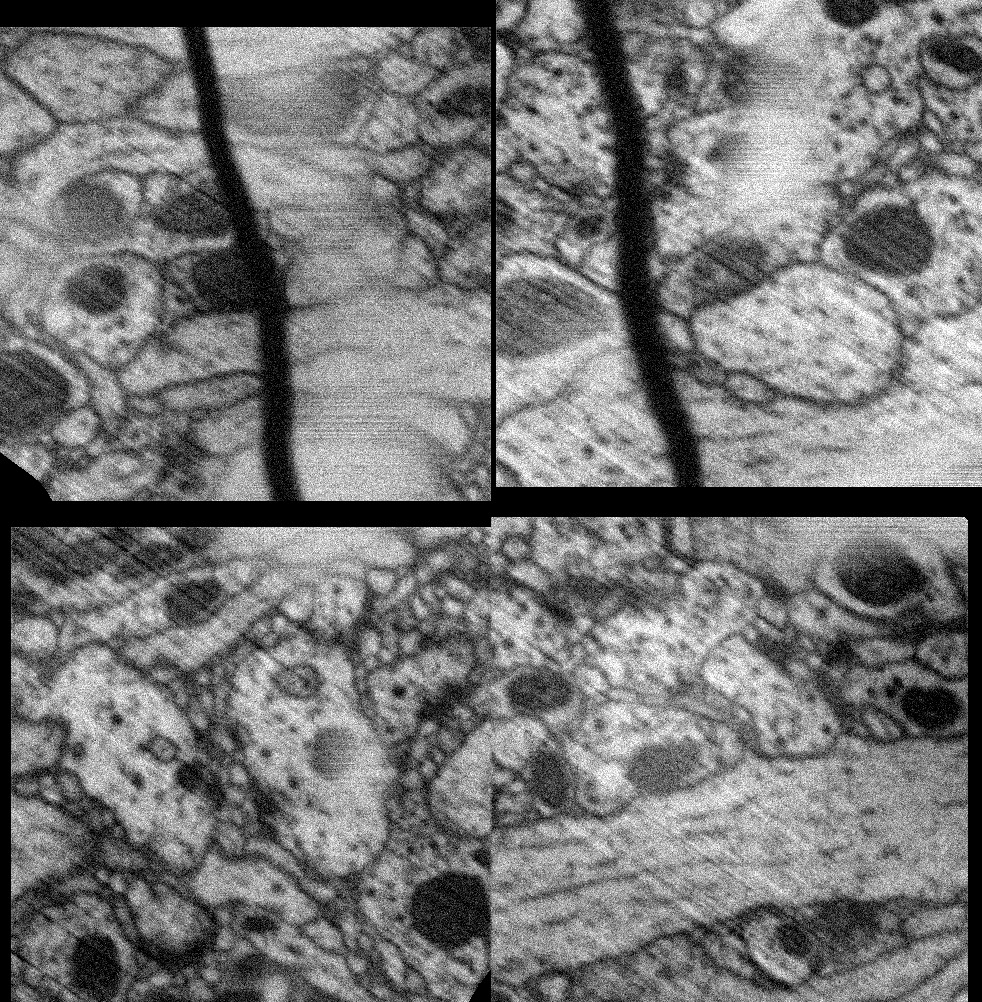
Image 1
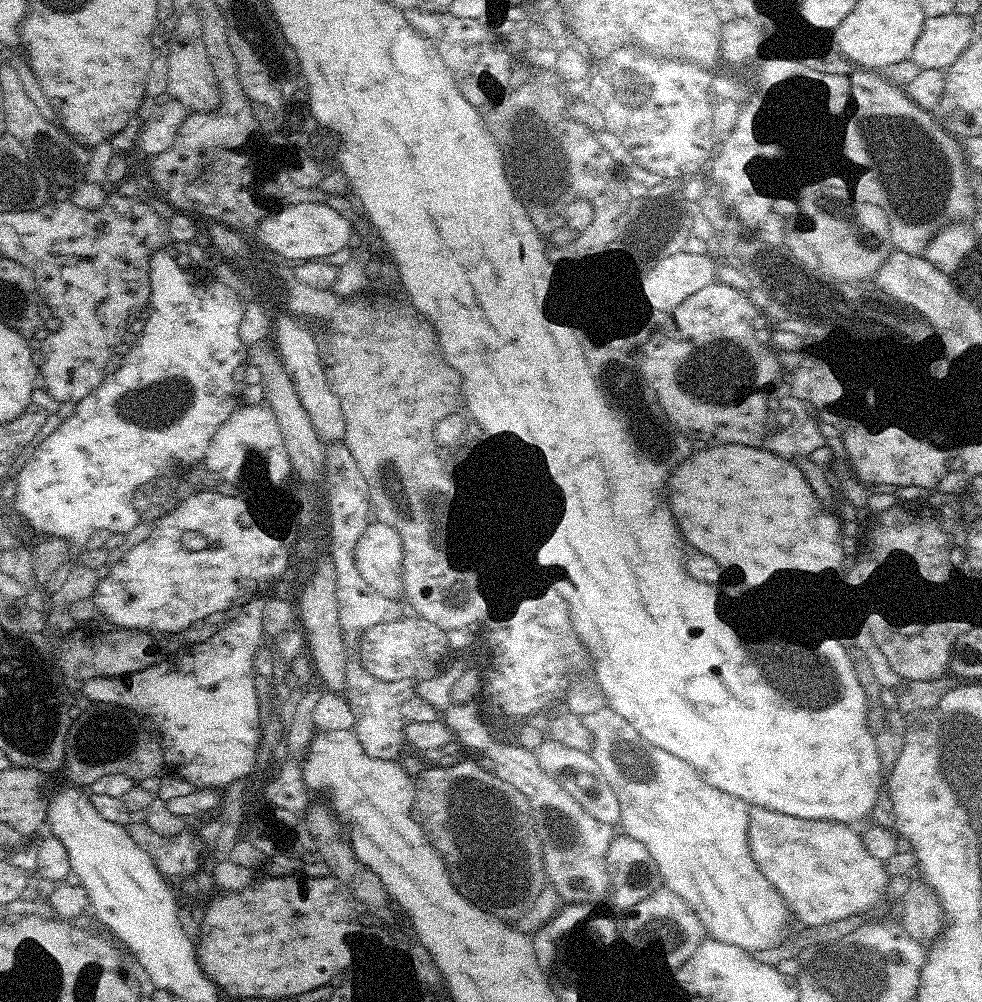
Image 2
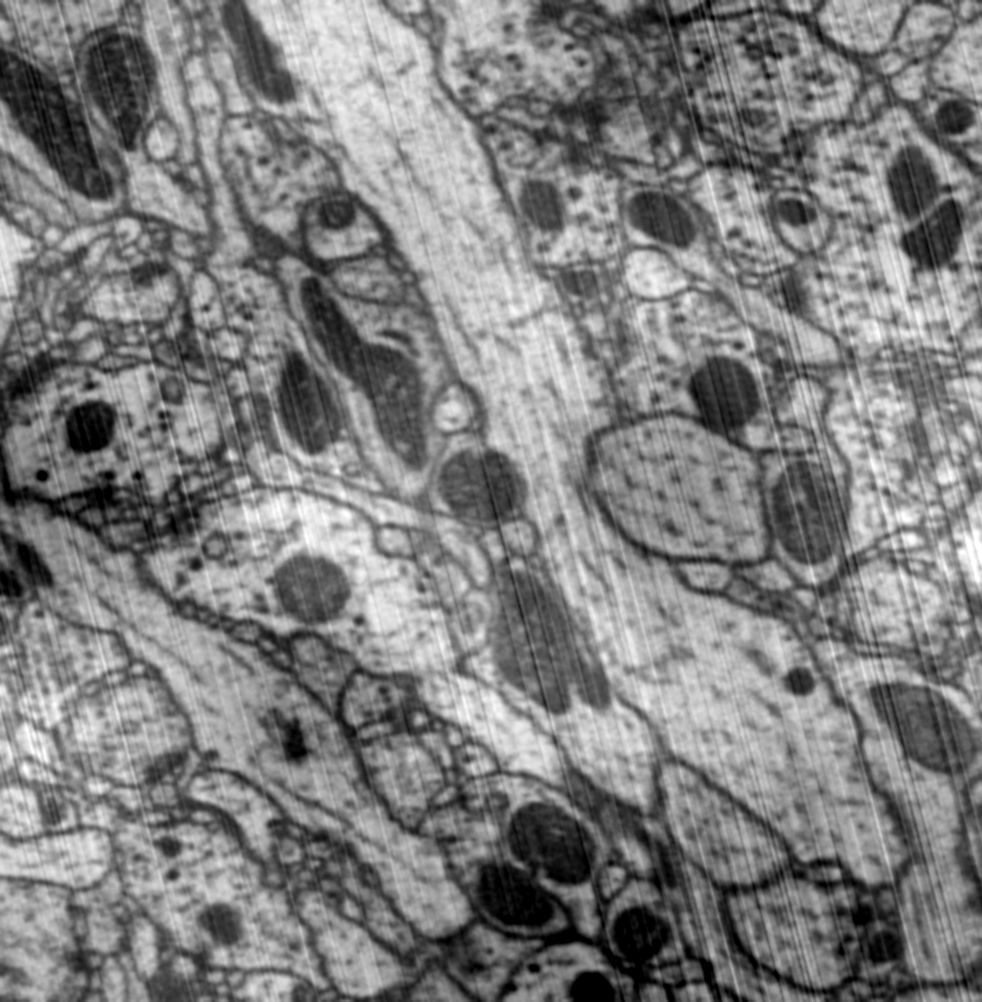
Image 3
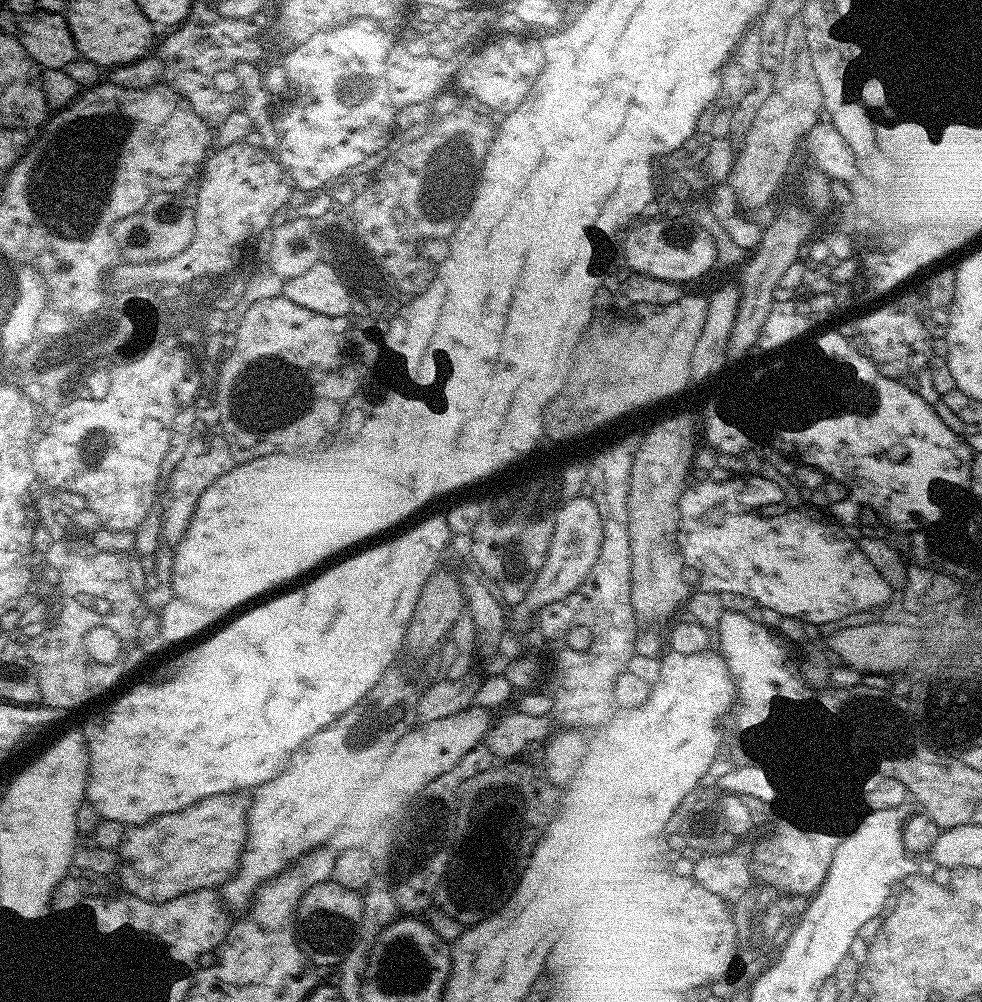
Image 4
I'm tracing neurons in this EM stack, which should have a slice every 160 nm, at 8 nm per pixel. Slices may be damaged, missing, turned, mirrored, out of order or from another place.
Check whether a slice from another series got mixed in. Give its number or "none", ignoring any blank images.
none

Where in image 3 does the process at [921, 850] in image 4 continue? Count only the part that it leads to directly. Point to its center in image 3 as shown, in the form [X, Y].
[60, 815]

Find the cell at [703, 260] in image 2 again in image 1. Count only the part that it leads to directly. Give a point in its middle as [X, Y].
[513, 742]

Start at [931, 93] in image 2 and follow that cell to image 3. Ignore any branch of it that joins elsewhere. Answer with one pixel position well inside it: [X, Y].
[910, 86]

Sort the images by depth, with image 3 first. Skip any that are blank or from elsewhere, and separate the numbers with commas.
3, 1, 4, 2

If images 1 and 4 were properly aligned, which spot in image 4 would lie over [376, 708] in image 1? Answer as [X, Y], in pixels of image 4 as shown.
[869, 340]

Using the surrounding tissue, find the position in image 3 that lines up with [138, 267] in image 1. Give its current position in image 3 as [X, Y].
[573, 944]

